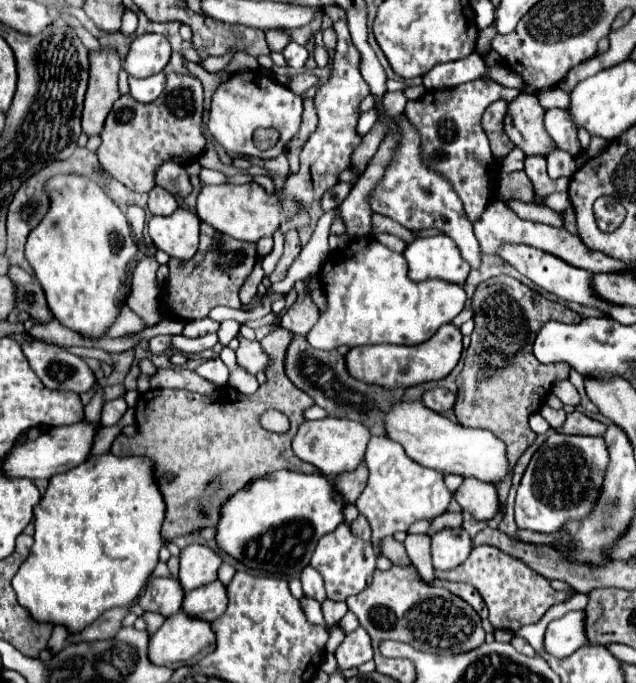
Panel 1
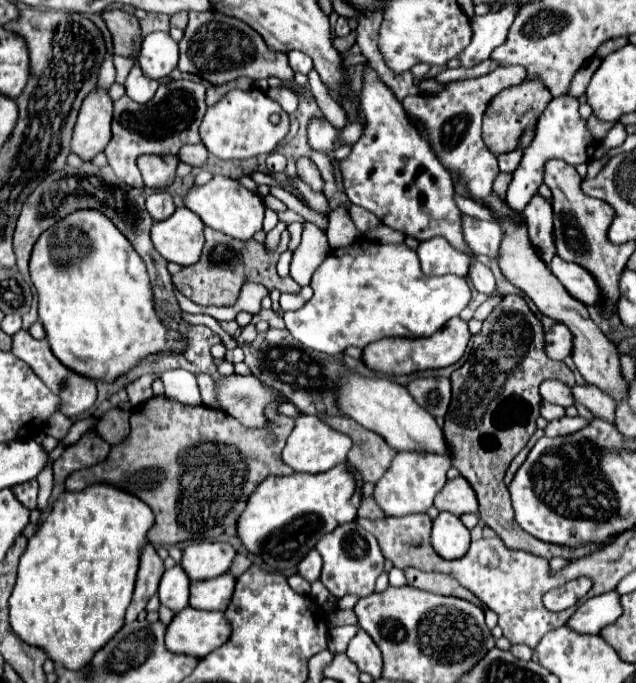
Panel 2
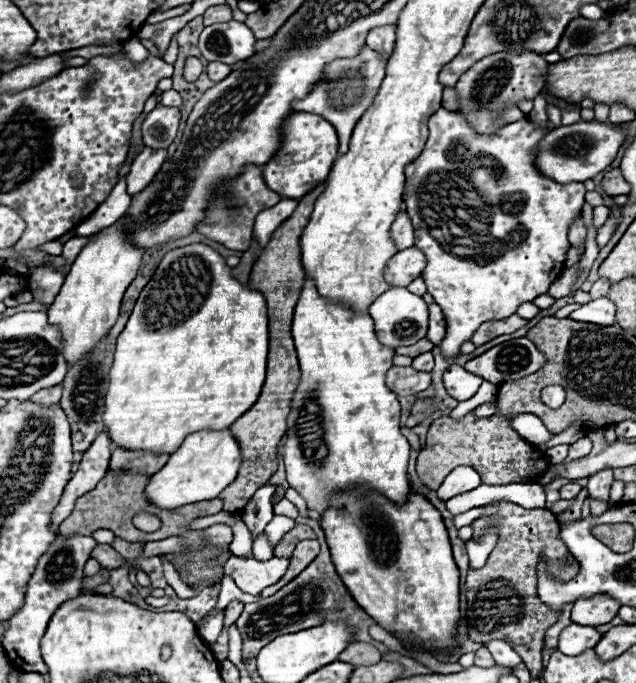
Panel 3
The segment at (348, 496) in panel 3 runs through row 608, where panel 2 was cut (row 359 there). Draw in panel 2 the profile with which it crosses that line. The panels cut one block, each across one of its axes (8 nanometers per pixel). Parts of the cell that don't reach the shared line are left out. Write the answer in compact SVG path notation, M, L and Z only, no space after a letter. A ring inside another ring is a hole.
M452 318L444 324L442 330L428 338L382 338L380 342L372 342L364 348L364 362L370 370L382 372L382 374L394 374L404 376L420 370L432 370L432 368L444 368L456 364L470 340L468 324L462 318Z

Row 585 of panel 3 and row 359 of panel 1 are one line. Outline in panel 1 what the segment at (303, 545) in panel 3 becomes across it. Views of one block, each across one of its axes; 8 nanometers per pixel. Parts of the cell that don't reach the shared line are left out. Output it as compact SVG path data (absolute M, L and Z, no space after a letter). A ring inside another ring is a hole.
M278 326L274 332L270 332L264 340L261 340L262 348L270 356L270 366L266 372L268 382L264 386L260 386L254 394L242 394L232 388L224 388L224 394L220 400L216 400L216 392L212 396L200 396L198 392L164 390L164 388L156 388L156 390L148 390L148 392L140 394L138 404L136 404L138 432L132 438L120 434L112 444L112 454L116 454L116 456L138 454L138 456L148 456L154 460L156 470L158 470L156 480L158 480L158 486L166 500L166 518L164 518L164 526L162 526L164 540L174 540L176 536L196 532L204 526L216 526L220 506L236 490L244 488L250 480L262 478L262 476L282 470L282 468L294 470L294 472L304 472L304 474L320 472L316 466L300 460L292 452L292 438L296 436L298 426L304 422L304 410L314 406L314 400L310 396L306 396L306 392L300 392L300 388L296 388L284 372L284 356L288 352L288 344L292 342L292 336L294 336L292 330ZM266 410L278 410L278 412L286 414L286 418L290 420L290 430L284 434L278 434L278 432L270 432L270 430L262 428L260 416Z

